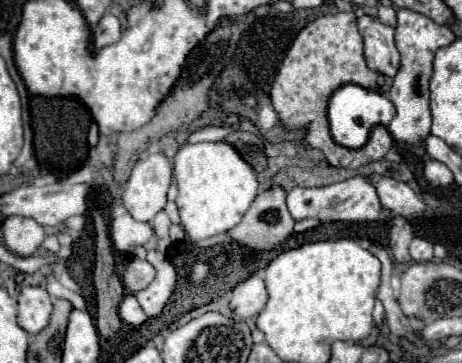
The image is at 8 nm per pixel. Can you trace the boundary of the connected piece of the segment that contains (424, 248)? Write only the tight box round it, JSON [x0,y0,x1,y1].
[409,237,433,263]

